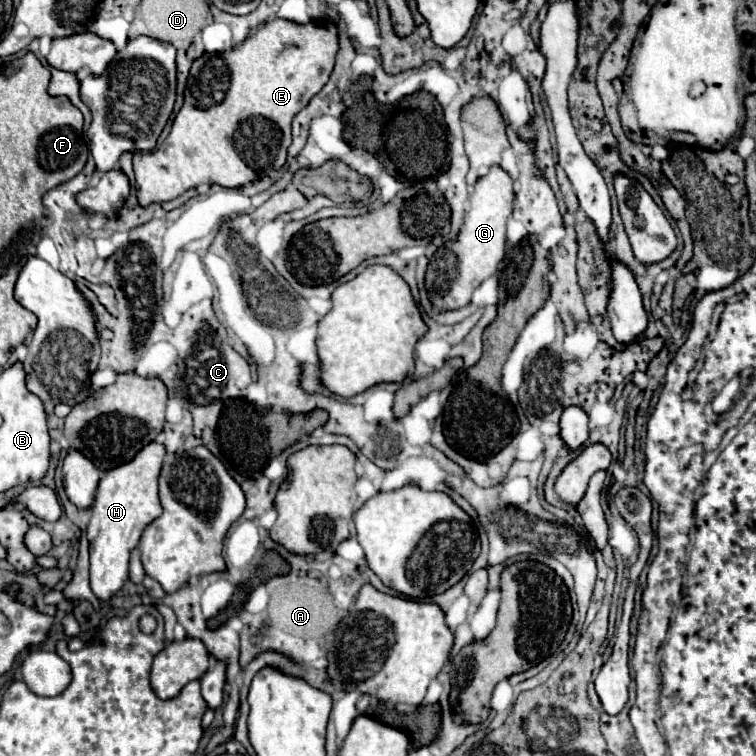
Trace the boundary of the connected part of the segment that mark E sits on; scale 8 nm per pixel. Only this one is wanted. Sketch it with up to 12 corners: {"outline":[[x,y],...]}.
{"outline":[[276,17],[196,59],[140,205],[280,169],[338,29]]}

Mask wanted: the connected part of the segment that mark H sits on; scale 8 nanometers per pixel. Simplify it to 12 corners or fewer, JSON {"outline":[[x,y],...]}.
{"outline":[[164,445],[100,479],[86,529],[90,587],[108,599],[162,515]]}

